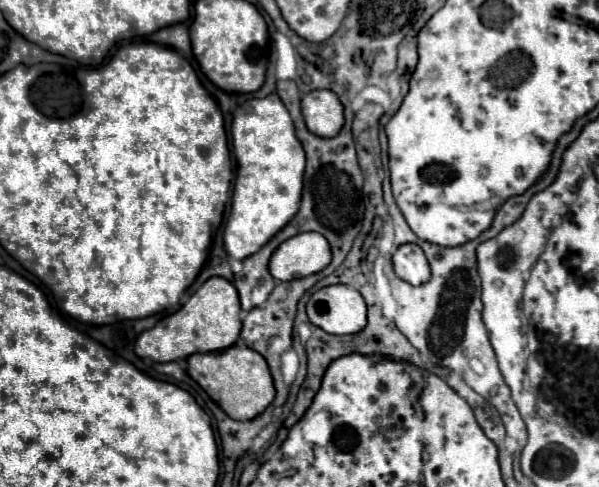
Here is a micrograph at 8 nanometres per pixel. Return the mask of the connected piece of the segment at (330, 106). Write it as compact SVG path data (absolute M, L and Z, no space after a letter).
M313 90L301 102L307 128L323 138L333 138L343 128L343 104L333 90Z

